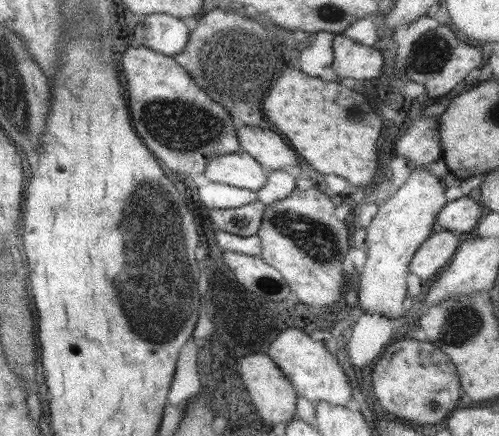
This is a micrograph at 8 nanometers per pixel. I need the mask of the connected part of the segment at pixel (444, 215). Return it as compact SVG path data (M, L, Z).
M467 195L448 201L437 216L437 228L455 232L472 232L482 218L483 205Z

